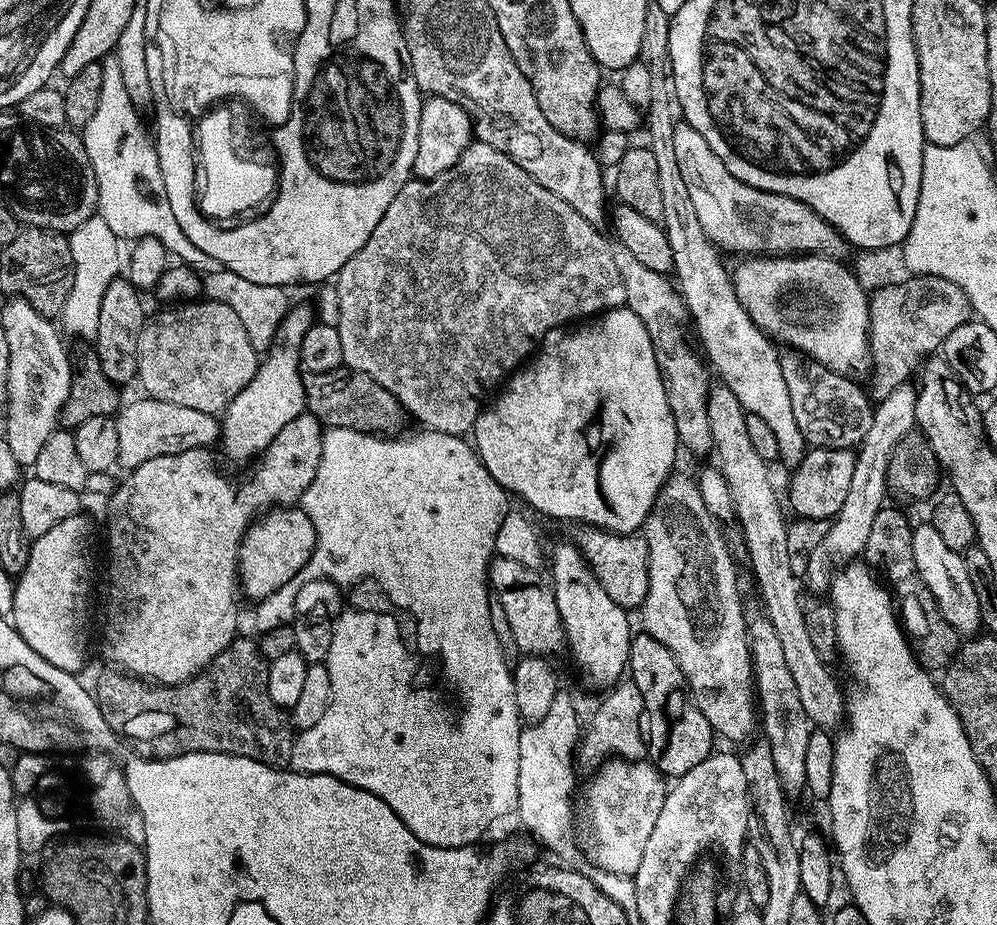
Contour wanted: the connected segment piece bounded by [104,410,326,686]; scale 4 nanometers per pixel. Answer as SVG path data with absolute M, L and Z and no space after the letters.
M305 410L294 422L286 422L282 430L278 430L278 438L266 446L258 459L251 465L252 473L235 488L222 473L216 469L212 461L212 452L207 448L186 450L182 454L166 454L162 458L150 458L150 462L142 462L142 466L131 469L124 481L117 483L107 497L108 501L108 609L104 612L104 656L109 665L115 666L129 676L139 677L153 684L177 686L184 680L204 671L208 664L226 646L237 639L236 632L236 592L238 596L238 565L240 563L240 543L248 527L261 514L277 507L292 506L302 498L306 486L314 482L314 474L318 474L318 462L322 458L322 442L326 429L317 416Z

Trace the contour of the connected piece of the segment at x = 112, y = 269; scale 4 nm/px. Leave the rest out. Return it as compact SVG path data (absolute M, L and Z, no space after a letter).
M97 214L69 233L67 241L72 282L60 315L60 324L67 335L70 333L91 337L97 332L98 311L106 288L121 273L120 240L106 220Z

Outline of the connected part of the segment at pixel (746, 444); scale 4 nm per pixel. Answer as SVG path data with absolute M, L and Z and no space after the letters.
M723 382L717 385L717 388L715 385L708 393L710 434L717 460L715 463L726 478L731 497L734 498L734 518L736 522L740 522L740 530L744 534L748 560L752 563L756 584L764 598L766 618L774 626L774 630L778 630L782 651L786 654L790 674L798 685L808 719L820 730L839 729L846 716L846 696L843 691L840 693L840 684L828 669L831 667L820 657L818 650L814 650L814 642L810 639L806 608L800 605L802 580L790 570L789 551L786 550L789 521L784 518L785 509L782 507L781 497L780 500L776 497L776 488L772 485L771 474L768 473L769 461L758 454L748 429L748 416L733 390Z

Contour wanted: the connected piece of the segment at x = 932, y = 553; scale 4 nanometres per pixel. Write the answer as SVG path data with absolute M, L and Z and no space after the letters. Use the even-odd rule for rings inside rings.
M916 524L912 529L914 562L922 582L930 590L930 594L938 602L942 616L961 637L972 638L981 631L978 598L974 594L974 586L970 582L970 574L966 570L963 555L951 548L939 528L928 524ZM929 524L929 525L928 525Z

